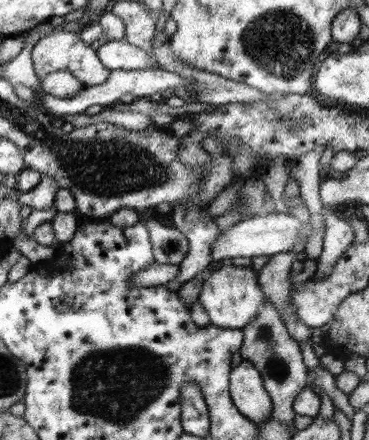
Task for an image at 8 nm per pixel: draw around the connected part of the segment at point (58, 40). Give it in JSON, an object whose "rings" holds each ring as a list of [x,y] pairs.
{"rings":[[[56,28],[45,34],[32,48],[33,67],[42,81],[47,74],[57,70],[68,71],[84,84],[84,87],[104,84],[111,70],[99,58],[97,51],[86,44],[79,33]]]}

